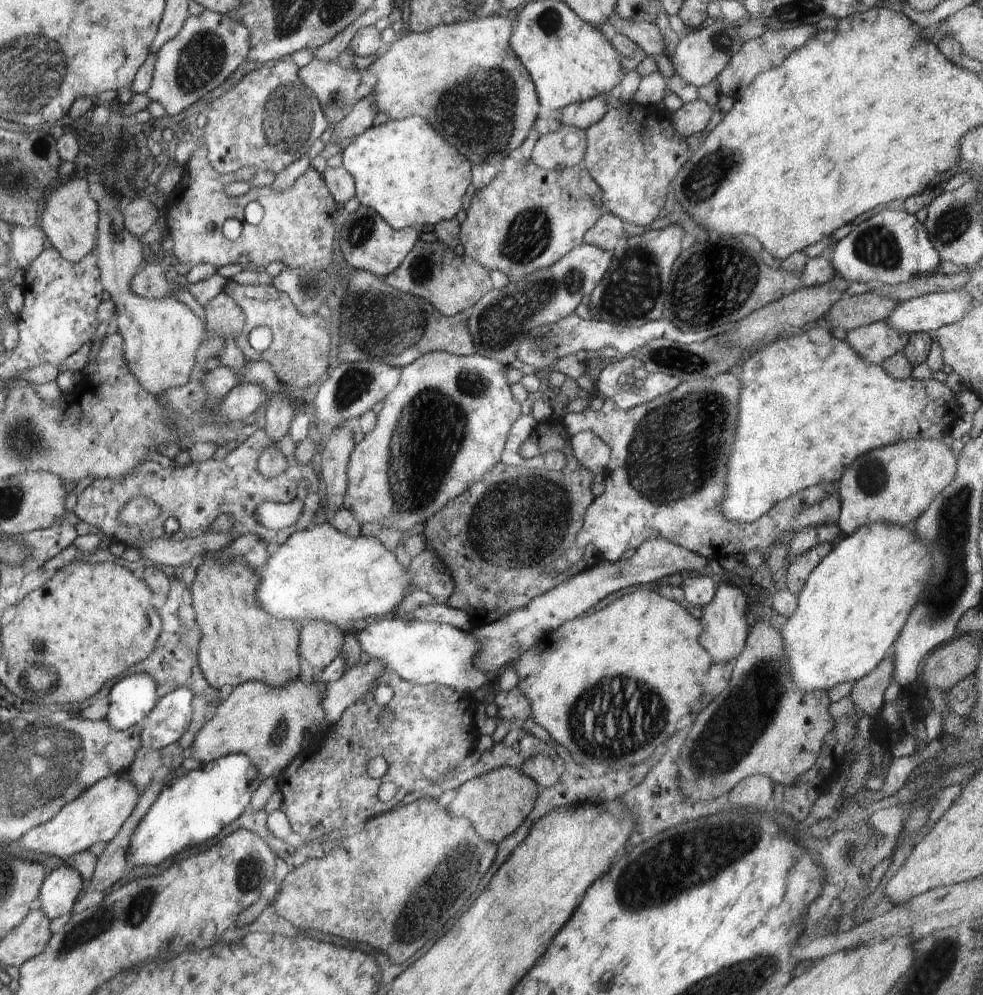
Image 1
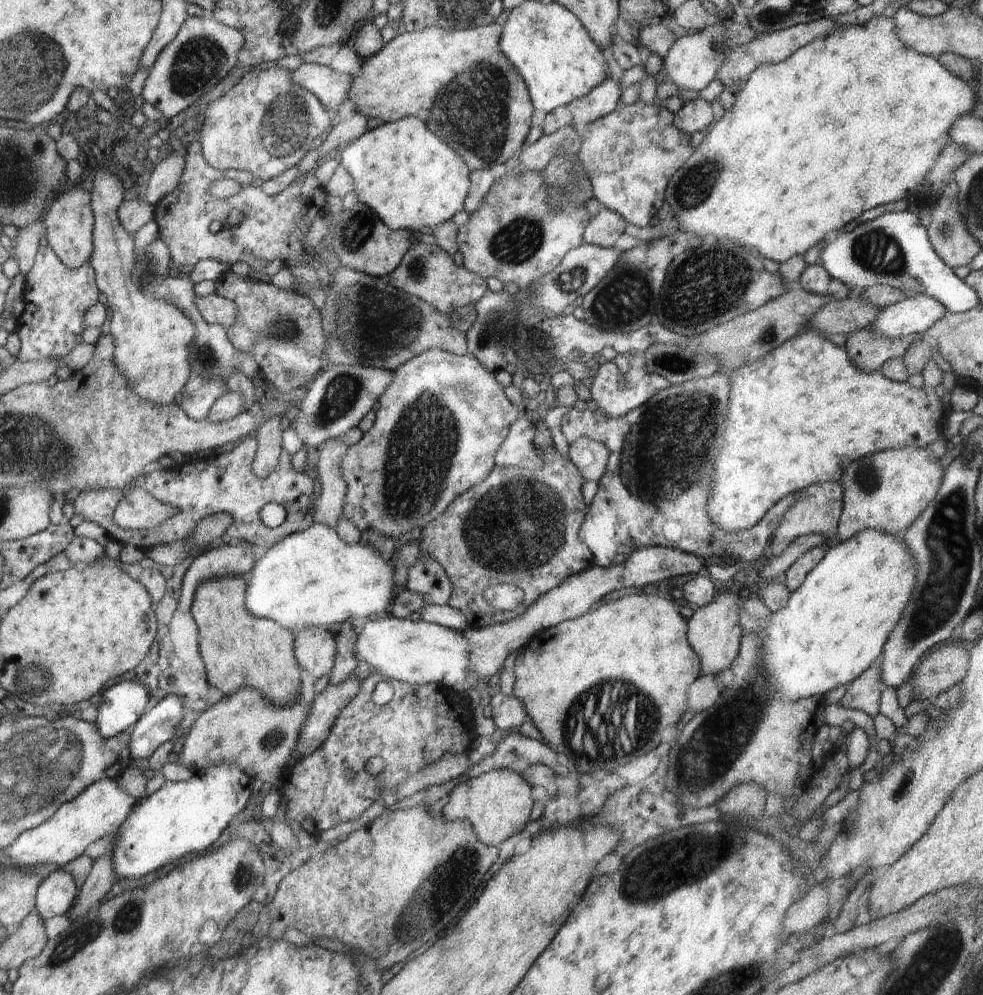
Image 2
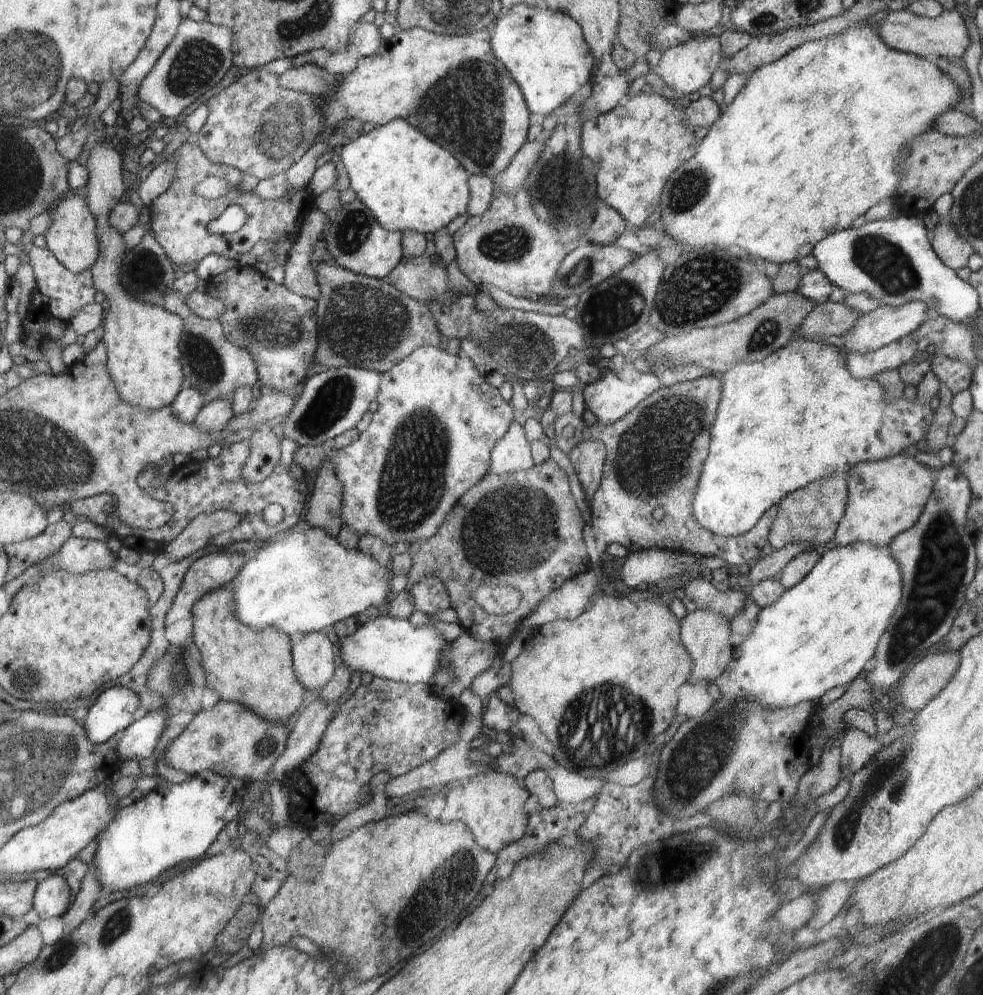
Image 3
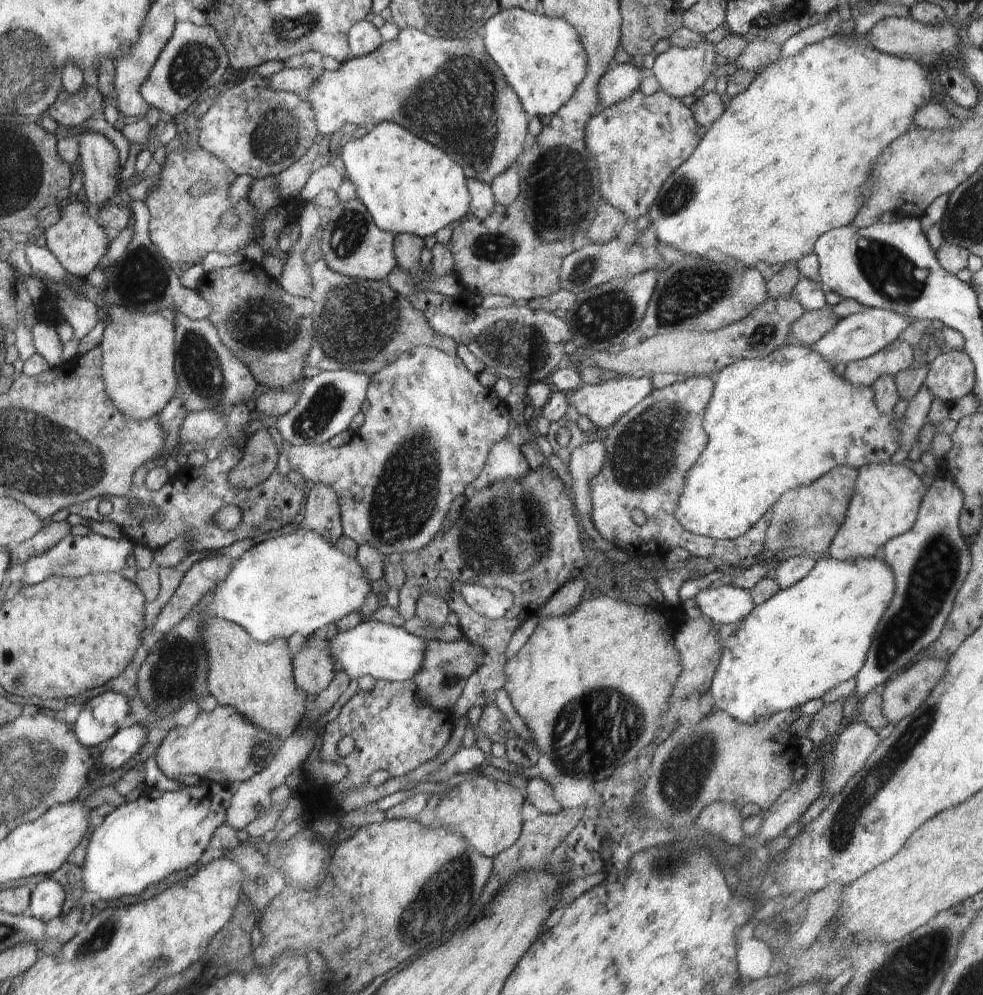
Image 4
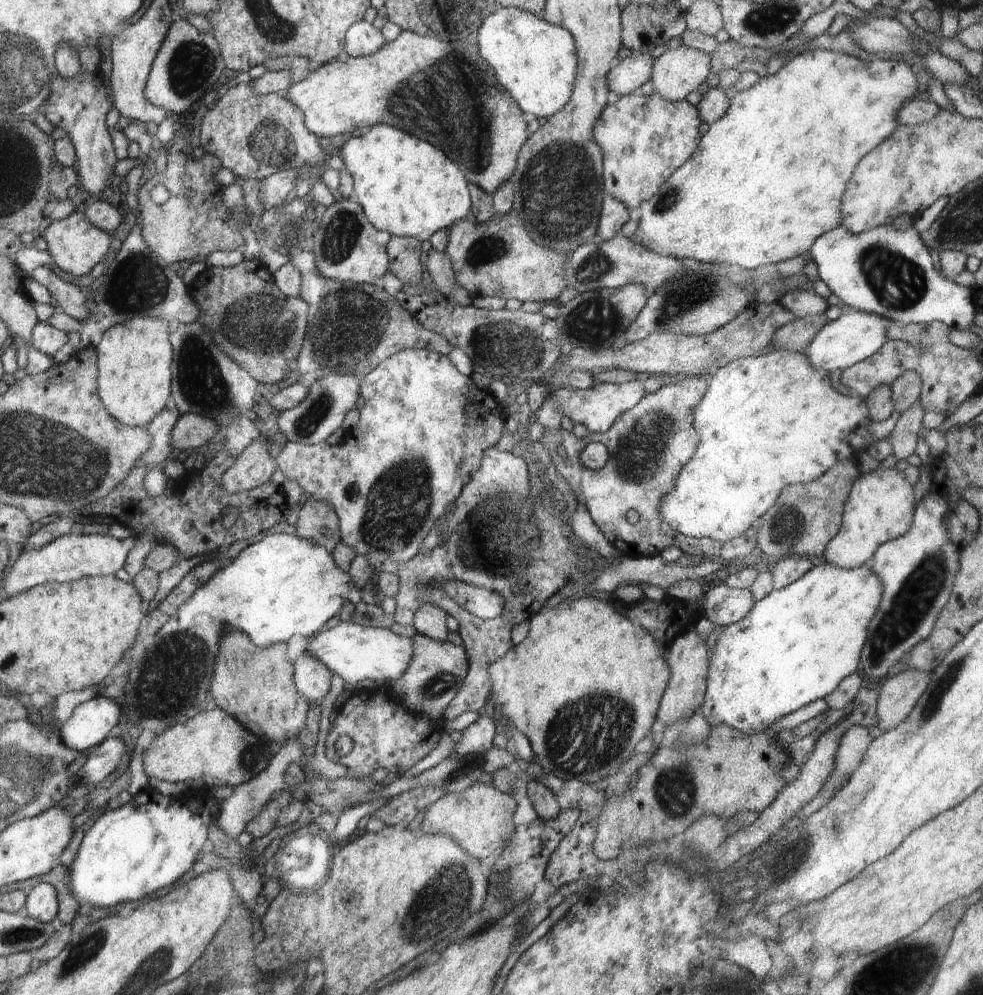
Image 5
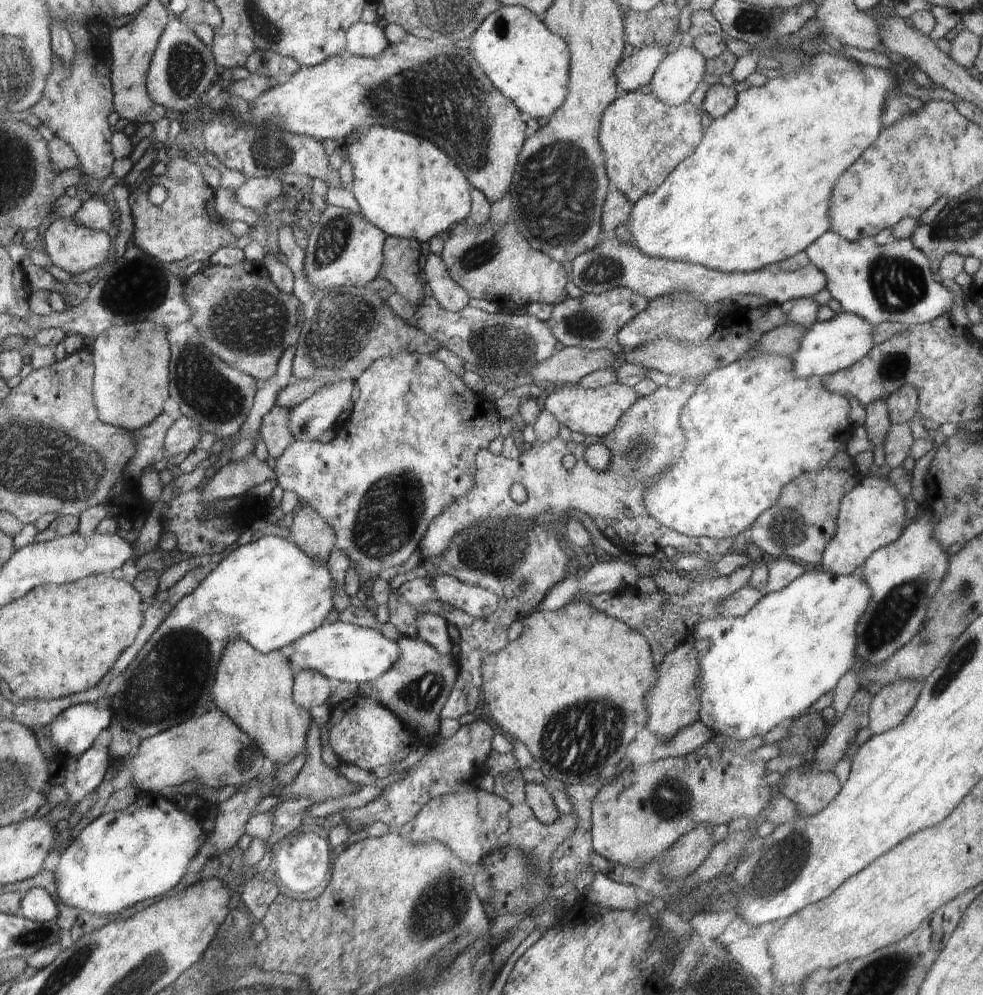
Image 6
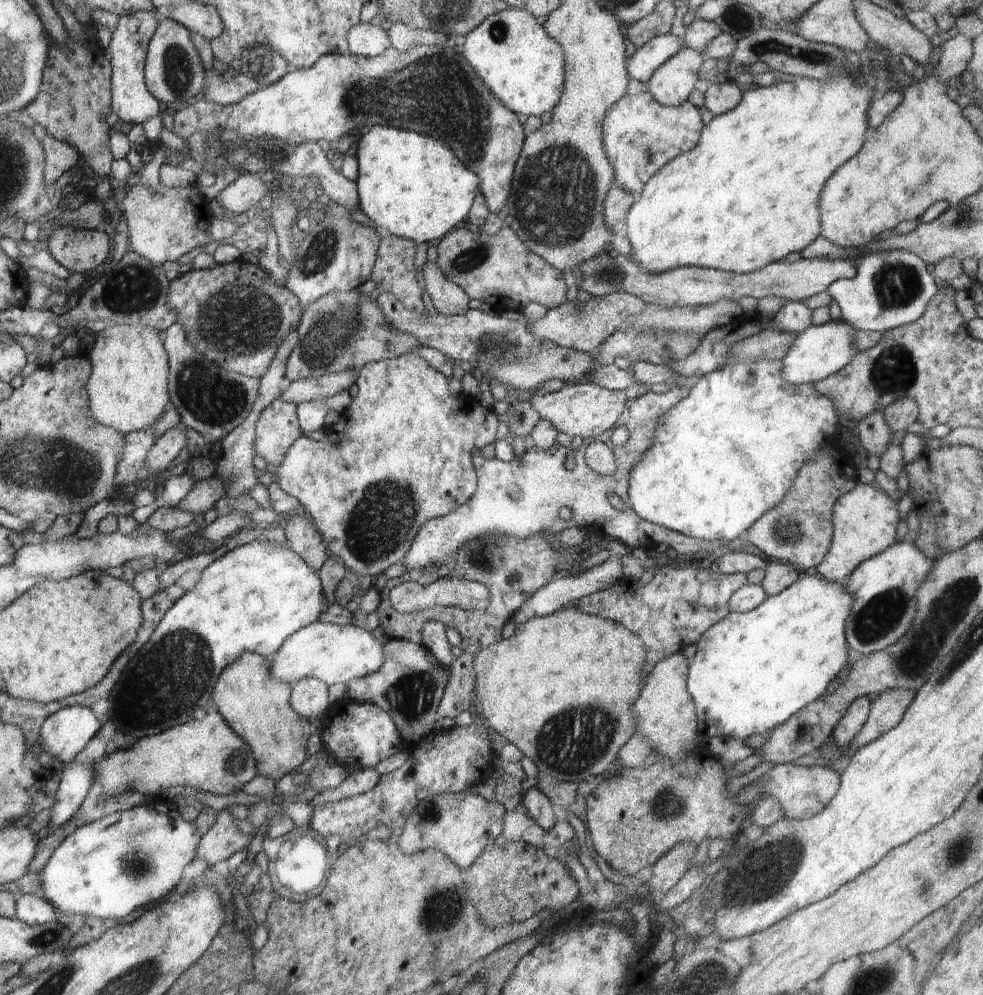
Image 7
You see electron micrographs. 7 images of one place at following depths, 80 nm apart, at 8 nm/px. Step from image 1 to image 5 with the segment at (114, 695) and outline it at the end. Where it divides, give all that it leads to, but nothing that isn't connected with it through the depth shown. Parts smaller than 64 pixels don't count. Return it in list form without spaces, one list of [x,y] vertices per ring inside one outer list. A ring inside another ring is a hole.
[[[96,696],[77,706],[60,728],[65,745],[77,751],[98,746],[122,719],[121,706],[114,698]]]

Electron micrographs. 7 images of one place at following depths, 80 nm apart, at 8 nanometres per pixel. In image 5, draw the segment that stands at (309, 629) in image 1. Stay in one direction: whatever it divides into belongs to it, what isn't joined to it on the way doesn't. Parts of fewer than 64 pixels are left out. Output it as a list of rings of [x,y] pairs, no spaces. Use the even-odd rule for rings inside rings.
[[[304,651],[295,664],[295,687],[310,702],[323,699],[332,684],[330,669],[310,651]]]

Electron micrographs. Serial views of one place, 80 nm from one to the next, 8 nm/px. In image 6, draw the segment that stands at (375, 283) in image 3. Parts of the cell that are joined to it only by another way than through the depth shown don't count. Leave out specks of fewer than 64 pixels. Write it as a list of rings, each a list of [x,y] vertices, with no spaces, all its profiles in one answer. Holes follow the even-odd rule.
[[[280,227],[280,252],[286,255],[287,265],[293,272],[293,292],[303,303],[306,322],[296,344],[292,368],[300,379],[316,378],[324,383],[337,380],[357,381],[375,362],[399,351],[427,355],[438,349],[438,344],[422,329],[402,320],[380,292],[366,287],[332,287],[316,290],[303,271],[305,250],[296,243],[290,227]]]

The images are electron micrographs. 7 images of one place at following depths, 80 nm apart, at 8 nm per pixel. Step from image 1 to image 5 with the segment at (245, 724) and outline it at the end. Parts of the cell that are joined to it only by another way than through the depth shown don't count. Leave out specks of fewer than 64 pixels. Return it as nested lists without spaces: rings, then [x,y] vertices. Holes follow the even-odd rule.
[[[217,706],[210,711],[200,711],[184,724],[172,725],[170,729],[158,736],[143,752],[145,773],[148,780],[149,777],[168,782],[192,779],[209,788],[213,785],[238,786],[259,775],[268,766],[280,747],[280,743],[275,743],[249,731],[240,720]]]

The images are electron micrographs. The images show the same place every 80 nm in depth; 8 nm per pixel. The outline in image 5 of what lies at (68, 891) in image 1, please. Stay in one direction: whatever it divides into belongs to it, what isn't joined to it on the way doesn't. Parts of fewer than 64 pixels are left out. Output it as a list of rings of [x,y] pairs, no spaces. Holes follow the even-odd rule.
[[[39,883],[32,888],[25,914],[39,921],[50,923],[59,911],[58,891],[52,883]]]

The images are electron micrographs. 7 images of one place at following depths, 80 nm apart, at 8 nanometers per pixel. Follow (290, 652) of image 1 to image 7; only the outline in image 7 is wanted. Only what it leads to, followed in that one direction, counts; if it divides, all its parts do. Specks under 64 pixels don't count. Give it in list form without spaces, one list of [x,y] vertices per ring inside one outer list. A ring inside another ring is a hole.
[[[244,651],[244,656],[228,664],[228,672],[216,684],[214,702],[218,704],[218,712],[222,712],[227,723],[251,746],[259,774],[277,780],[304,762],[310,732],[317,729],[288,704],[288,698],[291,698],[290,686],[273,675],[270,659],[252,651]]]

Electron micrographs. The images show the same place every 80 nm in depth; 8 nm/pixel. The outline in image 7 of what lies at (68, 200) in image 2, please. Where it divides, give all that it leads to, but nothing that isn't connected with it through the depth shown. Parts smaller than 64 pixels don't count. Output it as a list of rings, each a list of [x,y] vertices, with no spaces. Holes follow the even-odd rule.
[[[66,224],[52,231],[46,245],[52,258],[71,273],[88,274],[88,270],[100,266],[110,254],[106,234],[98,234],[98,229],[87,232]]]

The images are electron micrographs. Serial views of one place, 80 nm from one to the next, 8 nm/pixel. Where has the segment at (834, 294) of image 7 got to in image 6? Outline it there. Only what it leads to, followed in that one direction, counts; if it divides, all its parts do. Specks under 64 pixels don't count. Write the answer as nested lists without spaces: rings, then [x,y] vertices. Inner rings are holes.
[[[826,231],[805,250],[811,262],[824,273],[825,288],[840,302],[842,310],[869,320],[875,328],[883,322],[917,325],[930,322],[942,315],[950,315],[954,306],[954,294],[932,274],[930,259],[915,247],[912,239],[892,237],[886,244],[879,245],[874,242],[875,236],[849,241],[834,231]]]

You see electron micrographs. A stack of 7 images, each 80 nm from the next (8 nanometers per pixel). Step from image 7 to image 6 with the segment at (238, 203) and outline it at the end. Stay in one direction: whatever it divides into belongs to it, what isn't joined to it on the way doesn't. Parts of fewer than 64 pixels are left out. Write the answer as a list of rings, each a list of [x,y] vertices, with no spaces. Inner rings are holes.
[[[270,173],[266,177],[245,179],[245,183],[235,191],[237,201],[252,211],[266,208],[283,196],[281,178]]]

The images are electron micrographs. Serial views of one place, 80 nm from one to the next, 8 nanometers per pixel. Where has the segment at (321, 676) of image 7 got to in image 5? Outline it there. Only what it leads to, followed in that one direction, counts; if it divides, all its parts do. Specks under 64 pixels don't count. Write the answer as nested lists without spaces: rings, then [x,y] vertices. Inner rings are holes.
[[[340,623],[330,630],[324,630],[313,642],[308,644],[306,651],[310,651],[318,657],[332,672],[337,672],[342,680],[349,682],[356,687],[361,680],[374,680],[379,684],[388,684],[390,681],[397,681],[406,672],[413,655],[413,640],[398,634],[391,629],[364,626],[356,623]]]

